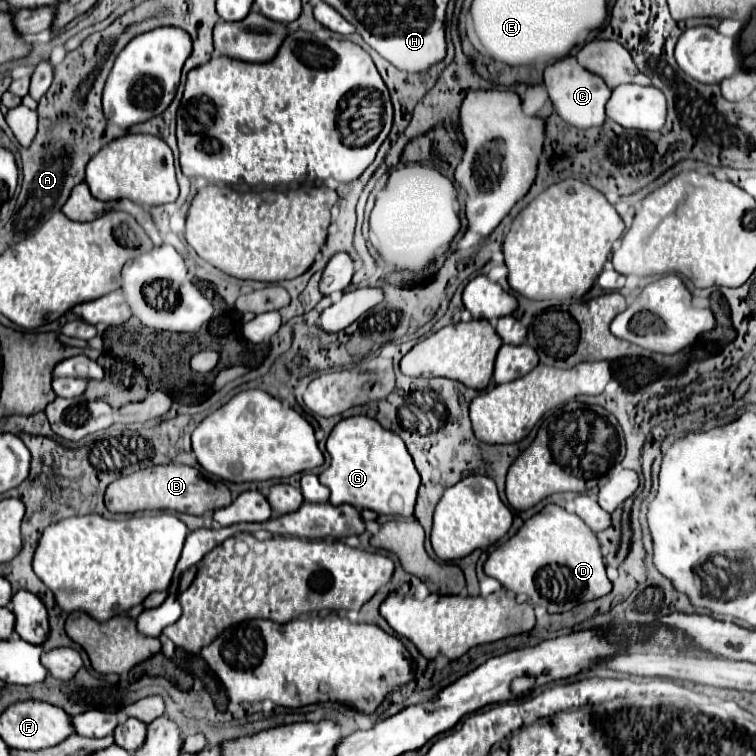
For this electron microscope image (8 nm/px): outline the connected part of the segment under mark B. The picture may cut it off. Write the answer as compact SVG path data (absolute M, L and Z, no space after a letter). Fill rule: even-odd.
M160 464L142 468L134 474L114 480L106 488L106 508L118 514L134 514L138 510L176 510L200 516L226 504L230 504L230 490L224 486L224 482L218 482L216 486L186 464Z

